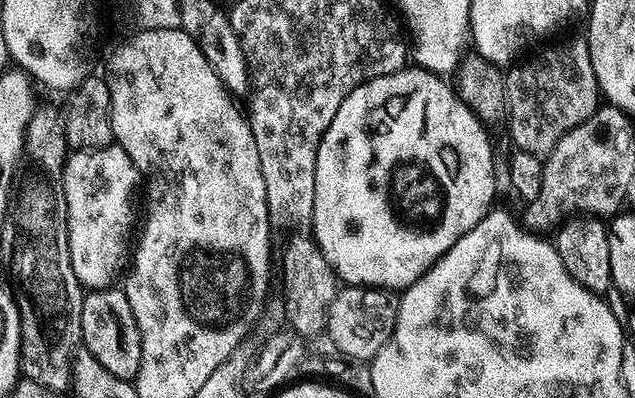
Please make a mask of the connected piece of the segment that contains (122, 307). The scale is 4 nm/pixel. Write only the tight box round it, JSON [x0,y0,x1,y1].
[82,287,142,381]

